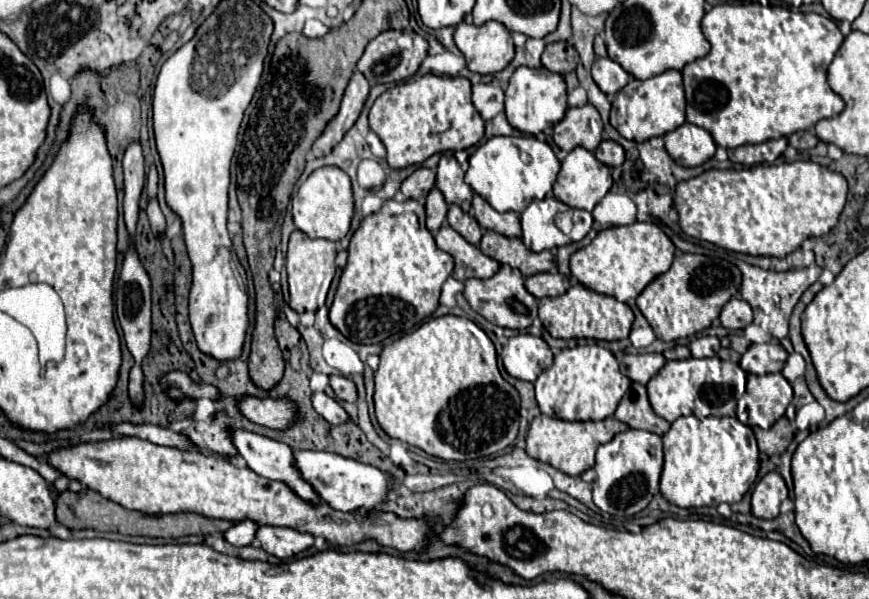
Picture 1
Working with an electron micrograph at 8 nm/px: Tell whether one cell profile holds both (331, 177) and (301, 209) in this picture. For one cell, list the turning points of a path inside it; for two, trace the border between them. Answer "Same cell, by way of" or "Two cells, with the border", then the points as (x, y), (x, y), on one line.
Same cell, by way of (326, 172), (312, 195)

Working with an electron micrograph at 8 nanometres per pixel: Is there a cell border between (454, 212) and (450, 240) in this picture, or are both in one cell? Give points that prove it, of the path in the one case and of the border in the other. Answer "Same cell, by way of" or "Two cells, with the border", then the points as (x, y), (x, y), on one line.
Two cells, with the border (447, 222), (464, 239), (467, 239), (472, 245), (479, 246)

